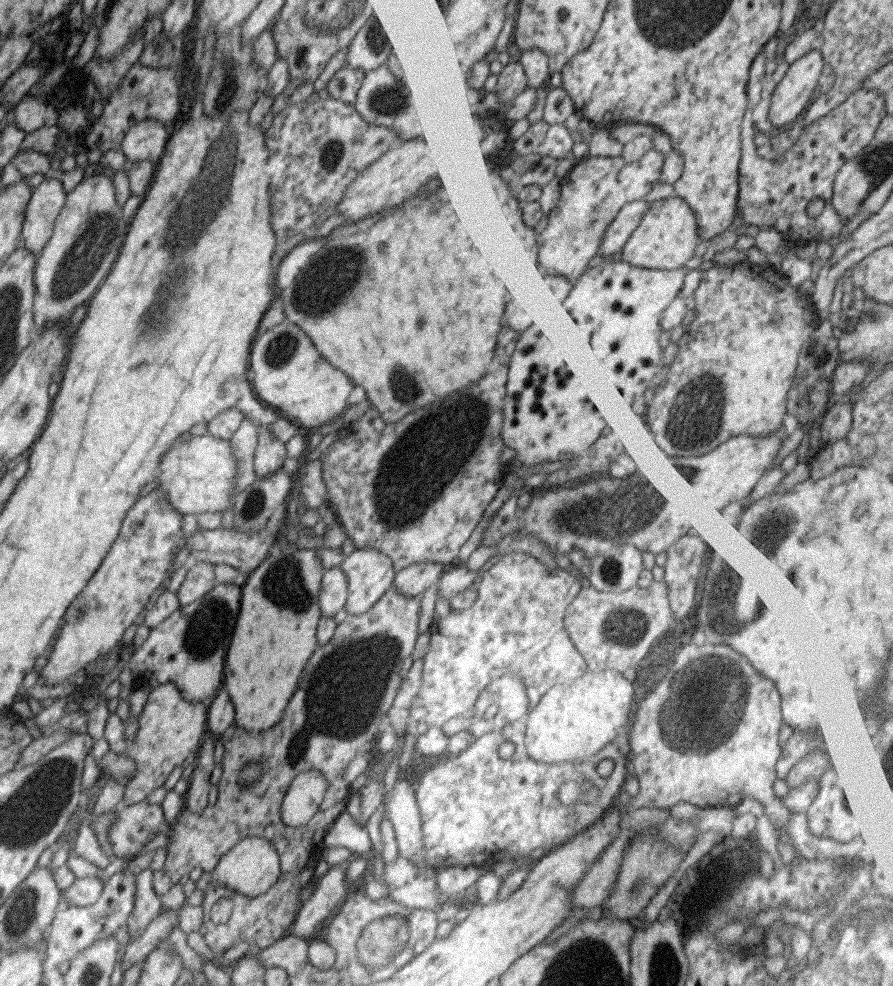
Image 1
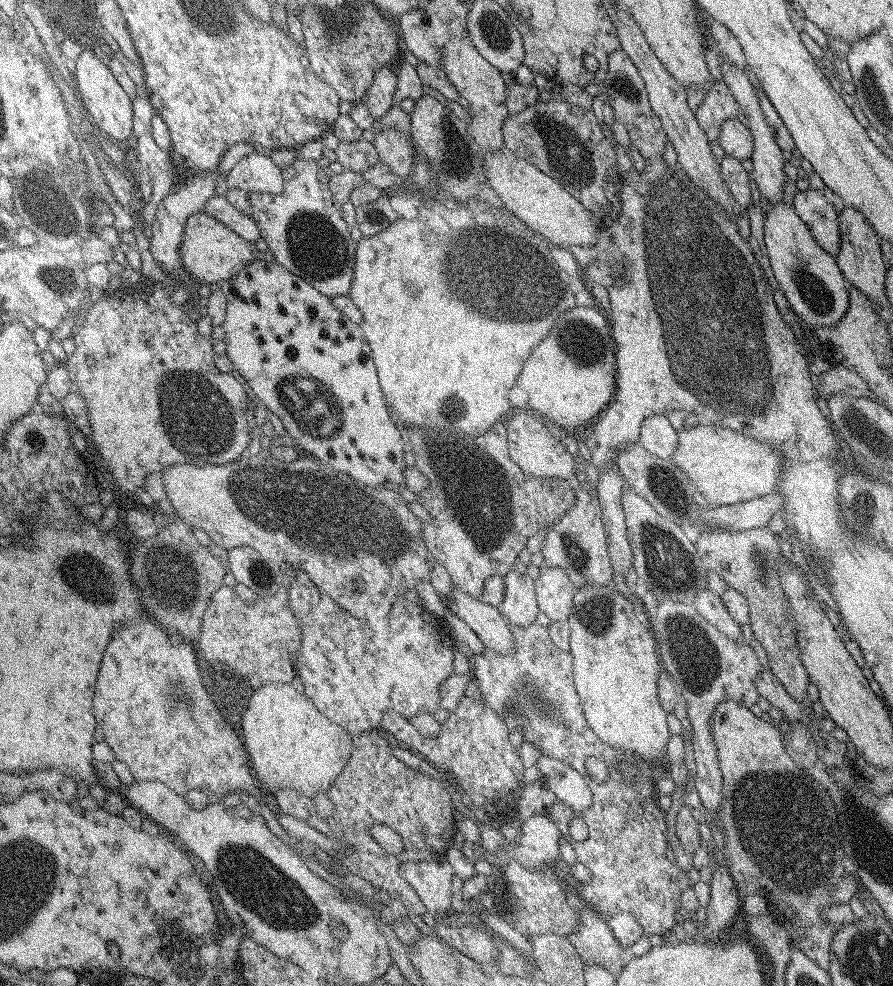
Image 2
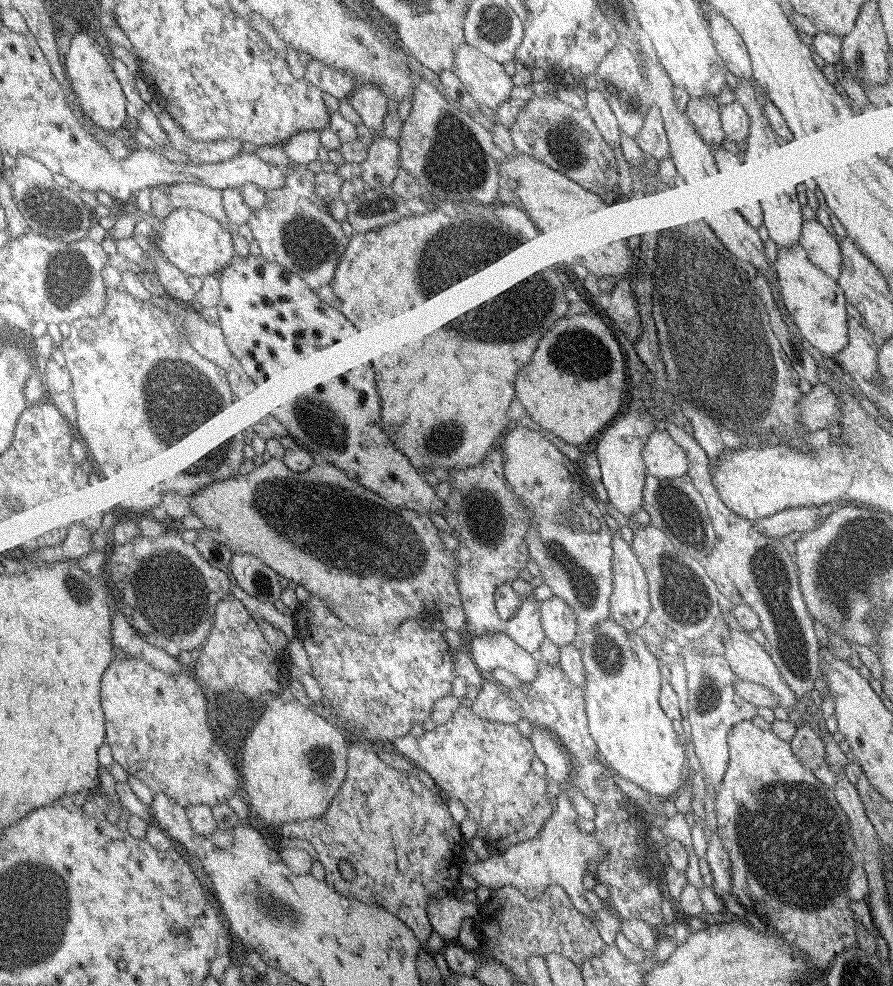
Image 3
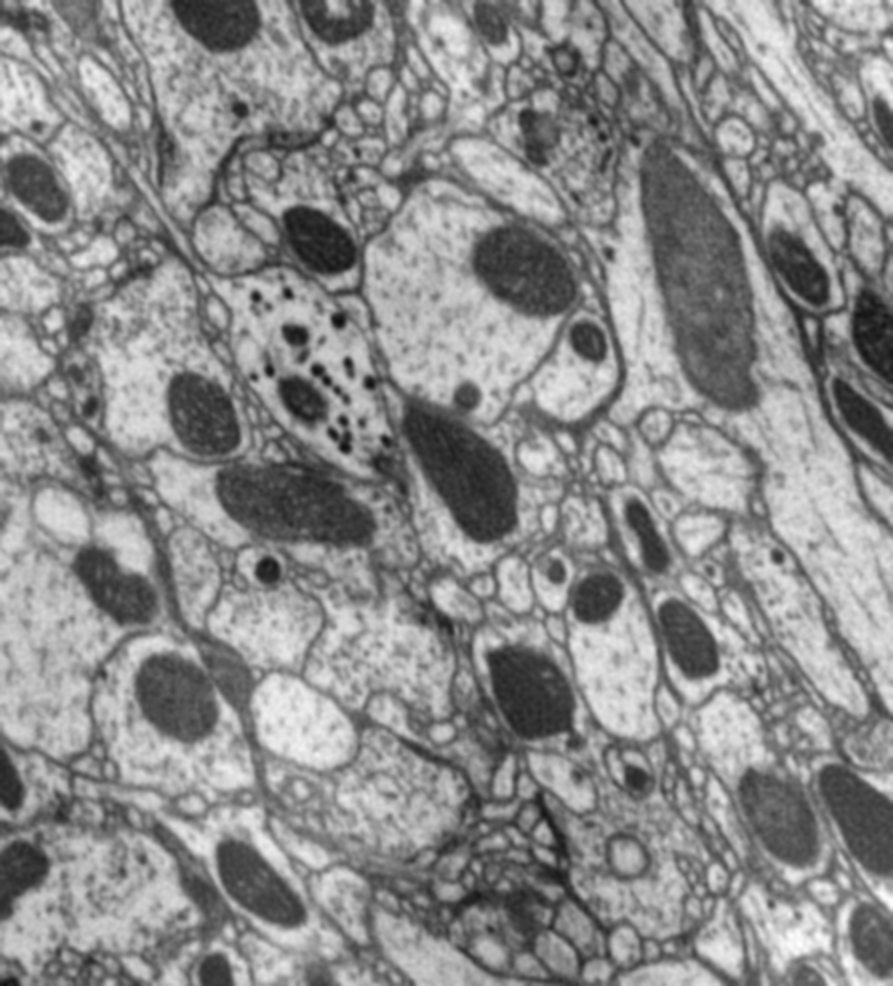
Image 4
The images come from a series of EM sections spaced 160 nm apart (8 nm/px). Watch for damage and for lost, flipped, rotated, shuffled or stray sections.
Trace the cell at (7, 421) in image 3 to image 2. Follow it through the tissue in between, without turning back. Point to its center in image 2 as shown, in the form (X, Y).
(7, 387)

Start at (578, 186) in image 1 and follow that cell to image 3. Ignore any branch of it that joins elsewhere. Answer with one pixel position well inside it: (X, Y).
(294, 229)

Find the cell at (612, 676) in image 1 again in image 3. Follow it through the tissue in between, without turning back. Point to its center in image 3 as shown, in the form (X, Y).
(293, 765)

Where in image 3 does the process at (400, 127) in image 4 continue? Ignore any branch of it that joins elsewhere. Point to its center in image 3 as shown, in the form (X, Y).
(383, 162)

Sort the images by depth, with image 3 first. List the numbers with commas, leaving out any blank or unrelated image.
3, 2, 4, 1

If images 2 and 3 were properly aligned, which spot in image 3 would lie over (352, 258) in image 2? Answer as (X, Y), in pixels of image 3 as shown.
(347, 247)

